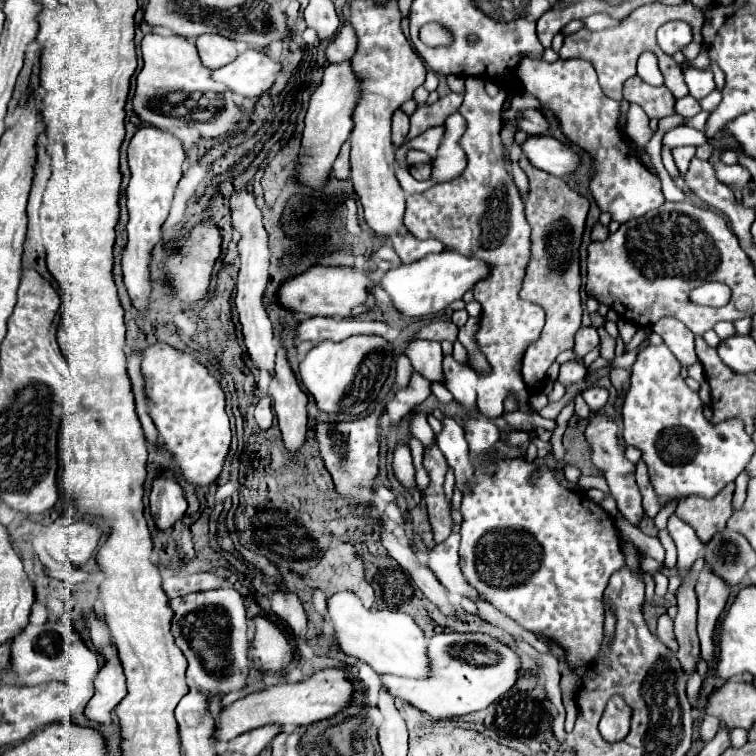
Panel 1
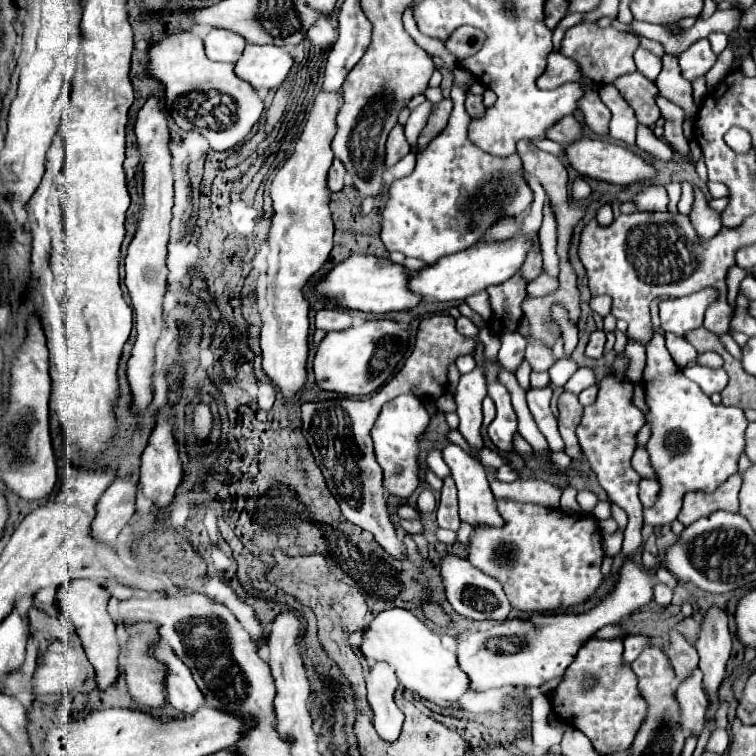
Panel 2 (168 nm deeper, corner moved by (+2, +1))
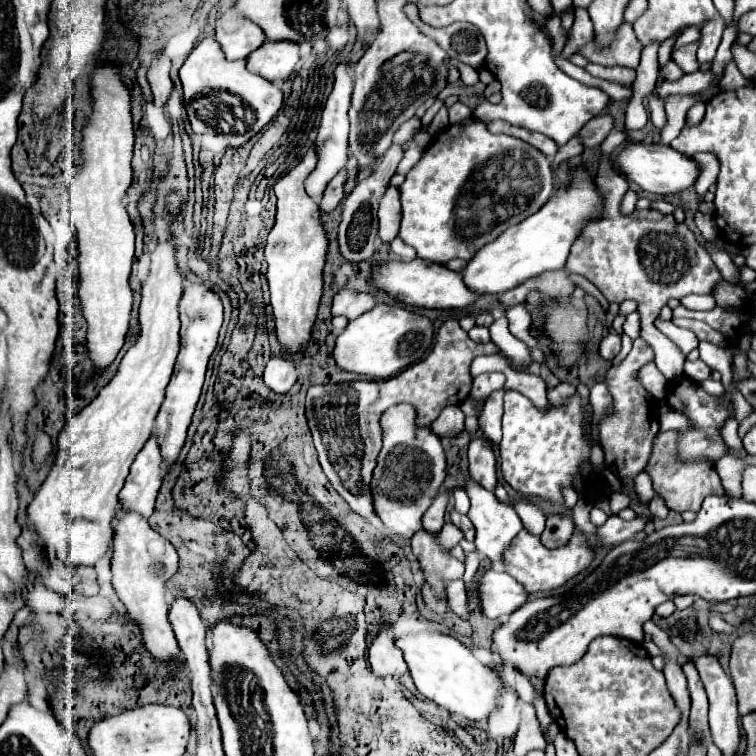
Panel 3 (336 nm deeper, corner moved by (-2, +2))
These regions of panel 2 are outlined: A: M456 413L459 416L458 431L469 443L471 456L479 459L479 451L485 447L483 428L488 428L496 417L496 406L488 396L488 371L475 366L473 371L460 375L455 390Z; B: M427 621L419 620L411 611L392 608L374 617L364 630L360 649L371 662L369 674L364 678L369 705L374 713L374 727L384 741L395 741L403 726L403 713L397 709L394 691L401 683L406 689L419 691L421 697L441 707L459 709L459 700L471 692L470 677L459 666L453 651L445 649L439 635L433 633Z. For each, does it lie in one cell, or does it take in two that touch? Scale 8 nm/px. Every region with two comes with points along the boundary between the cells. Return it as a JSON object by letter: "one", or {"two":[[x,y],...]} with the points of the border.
{"A":{"two":[[488,396],[481,404],[481,425],[483,427]]},"B":{"two":[[371,662],[376,660],[385,661],[394,670],[400,682]]}}

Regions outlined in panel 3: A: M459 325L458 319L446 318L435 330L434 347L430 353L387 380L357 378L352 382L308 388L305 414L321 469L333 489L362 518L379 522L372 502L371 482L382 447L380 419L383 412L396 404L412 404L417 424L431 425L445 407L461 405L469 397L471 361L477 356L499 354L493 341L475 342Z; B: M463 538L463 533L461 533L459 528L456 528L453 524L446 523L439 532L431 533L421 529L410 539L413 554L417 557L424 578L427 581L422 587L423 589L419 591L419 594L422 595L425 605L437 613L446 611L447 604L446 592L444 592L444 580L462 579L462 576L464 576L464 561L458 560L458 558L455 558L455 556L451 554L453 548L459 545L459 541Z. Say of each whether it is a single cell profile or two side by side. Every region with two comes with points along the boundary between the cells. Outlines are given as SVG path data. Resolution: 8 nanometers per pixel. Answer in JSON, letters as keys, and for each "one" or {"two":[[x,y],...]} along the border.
{"A":"one","B":"one"}

